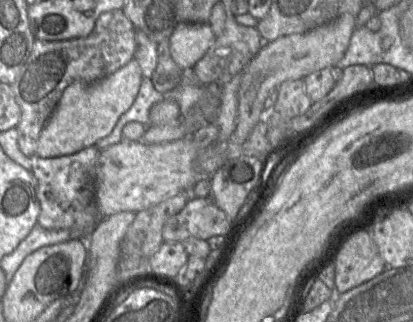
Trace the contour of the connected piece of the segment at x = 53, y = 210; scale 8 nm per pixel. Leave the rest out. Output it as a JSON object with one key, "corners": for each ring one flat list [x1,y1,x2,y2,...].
{"corners":[[89,146,71,155,55,158,30,158,32,172,37,180,36,196,40,204,37,223,48,230,78,229,90,236,101,218,95,202,95,164,100,150]]}

